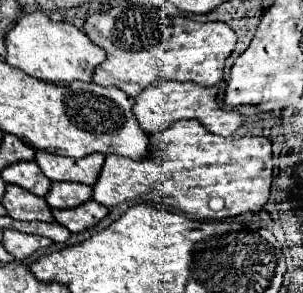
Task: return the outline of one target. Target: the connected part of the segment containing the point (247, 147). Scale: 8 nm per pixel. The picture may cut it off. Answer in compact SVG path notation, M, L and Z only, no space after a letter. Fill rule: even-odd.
M177 120L161 134L149 138L149 154L143 160L131 160L125 156L105 156L105 166L99 180L93 186L93 200L111 208L127 200L165 204L201 220L223 220L239 216L243 212L259 212L269 200L271 190L271 140L263 136L217 136L205 130L197 120Z

